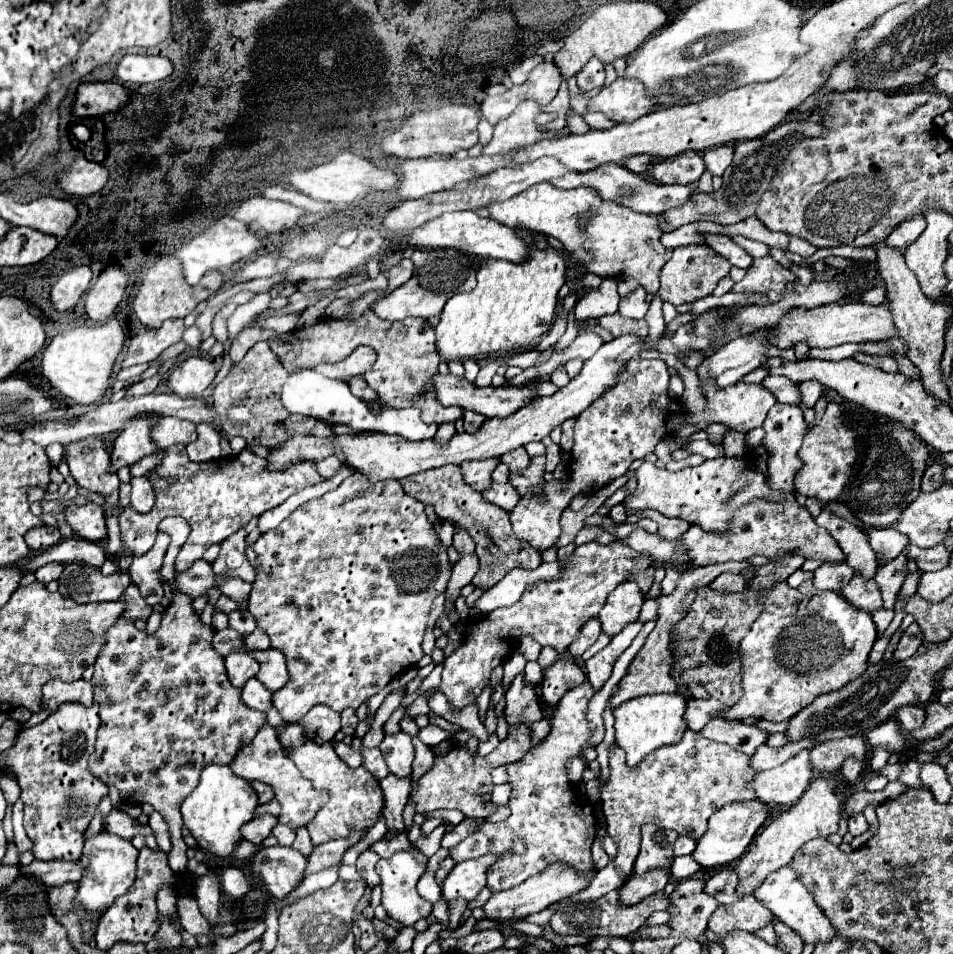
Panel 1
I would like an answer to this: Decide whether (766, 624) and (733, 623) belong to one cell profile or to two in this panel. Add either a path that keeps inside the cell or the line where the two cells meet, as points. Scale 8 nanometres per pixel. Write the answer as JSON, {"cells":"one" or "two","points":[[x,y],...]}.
{"cells":"two","points":[[741,678],[739,645],[746,637],[746,634],[749,634],[755,621],[763,613],[776,614],[780,617],[798,615]]}

